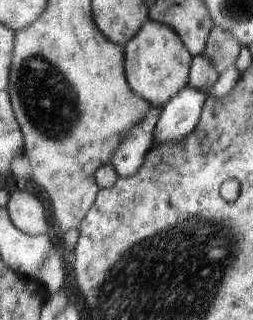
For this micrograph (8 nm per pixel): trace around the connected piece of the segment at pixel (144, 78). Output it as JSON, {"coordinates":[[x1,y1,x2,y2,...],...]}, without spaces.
{"coordinates":[[149,18,140,34,126,47,126,72,136,94,143,96,152,106,165,108,167,104,190,86,192,81,192,51,185,45,179,32,170,25]]}

